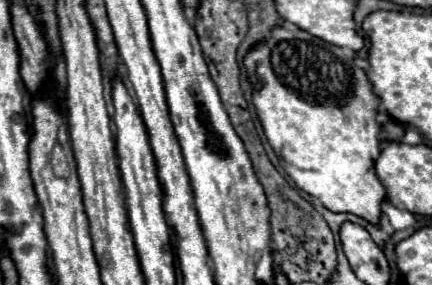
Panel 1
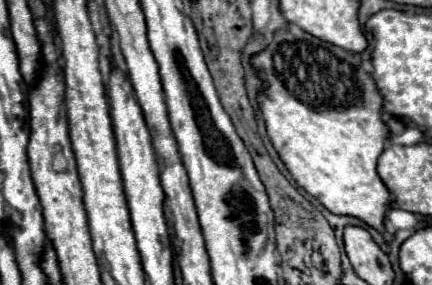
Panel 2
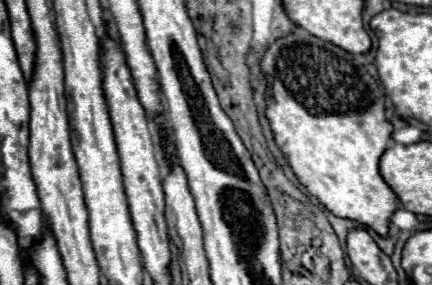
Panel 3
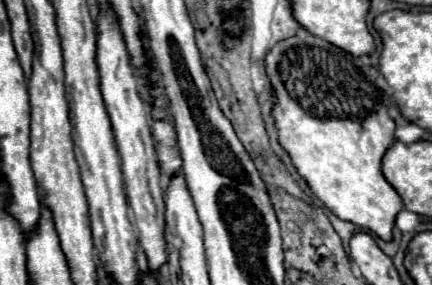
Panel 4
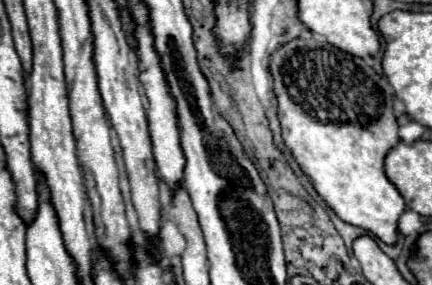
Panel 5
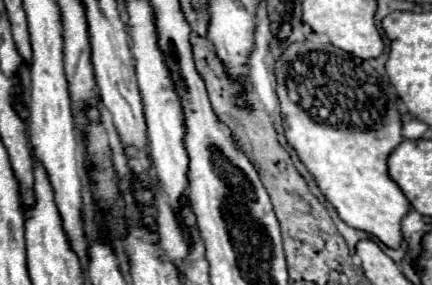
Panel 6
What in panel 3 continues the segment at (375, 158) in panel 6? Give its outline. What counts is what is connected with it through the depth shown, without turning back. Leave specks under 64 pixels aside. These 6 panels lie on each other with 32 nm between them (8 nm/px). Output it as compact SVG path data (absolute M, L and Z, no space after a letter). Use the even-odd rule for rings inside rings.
M294 28L288 36L276 38L260 58L260 68L270 84L266 118L270 122L274 142L286 156L298 182L332 214L352 218L366 228L376 230L380 236L386 236L390 216L400 208L400 202L378 172L378 160L392 138L392 126L384 116L386 96L376 70L370 64L360 66L350 52L340 50L302 28Z

